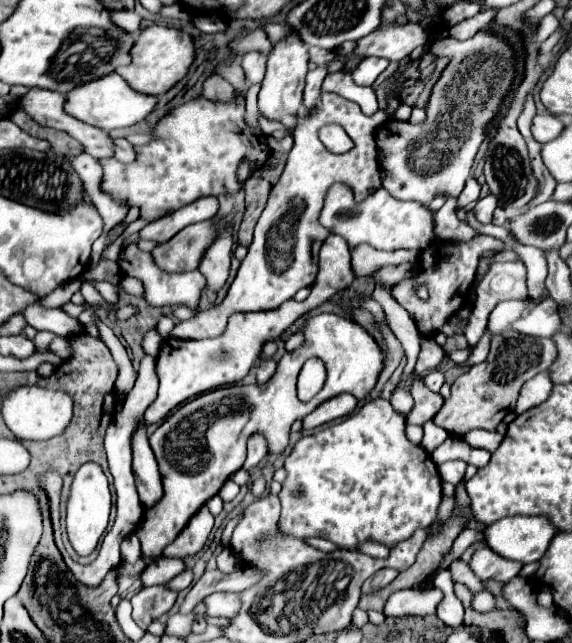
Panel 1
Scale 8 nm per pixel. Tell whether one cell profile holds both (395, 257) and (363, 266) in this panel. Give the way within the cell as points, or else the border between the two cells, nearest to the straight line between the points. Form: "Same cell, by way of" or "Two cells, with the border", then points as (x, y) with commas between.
Same cell, by way of (379, 258)

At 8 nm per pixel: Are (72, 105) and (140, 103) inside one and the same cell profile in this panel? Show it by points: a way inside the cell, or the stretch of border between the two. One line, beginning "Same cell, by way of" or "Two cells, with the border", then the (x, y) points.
Same cell, by way of (86, 100)

